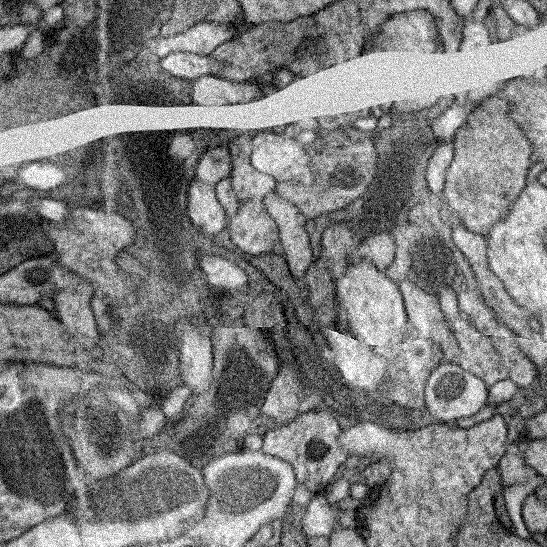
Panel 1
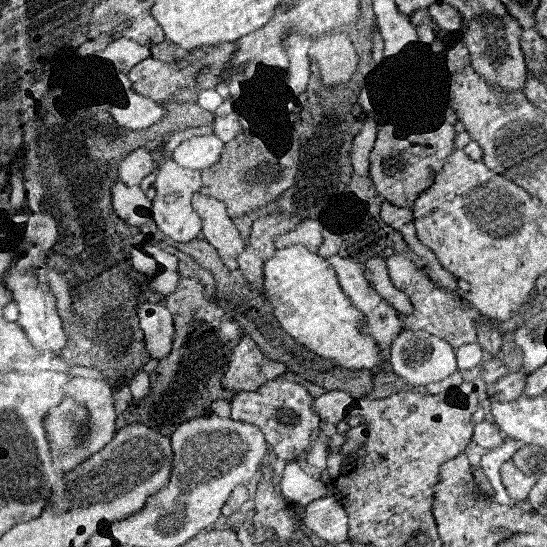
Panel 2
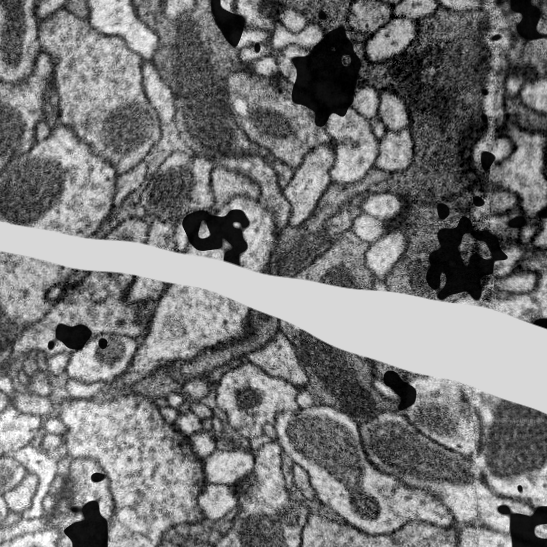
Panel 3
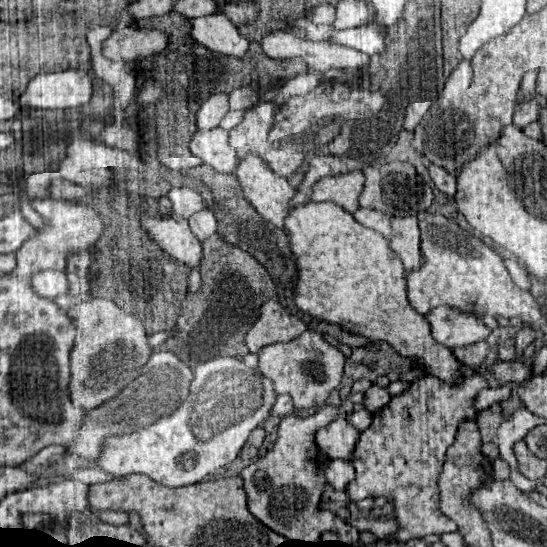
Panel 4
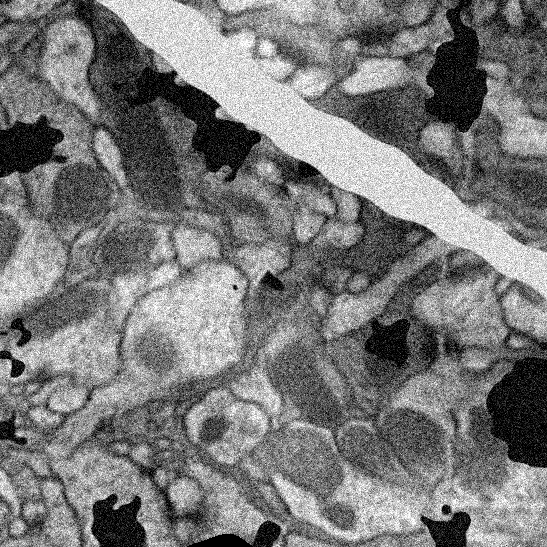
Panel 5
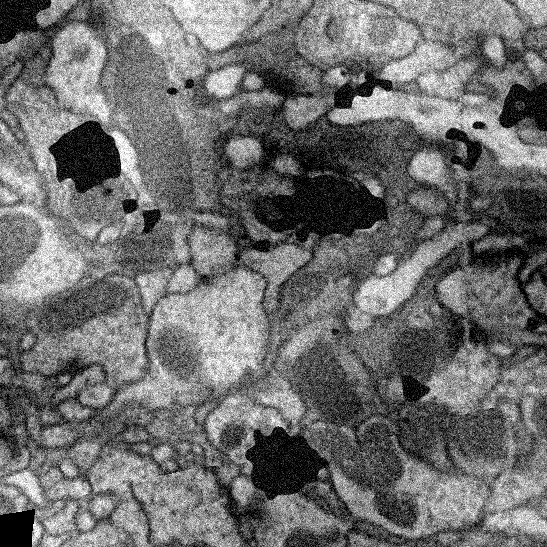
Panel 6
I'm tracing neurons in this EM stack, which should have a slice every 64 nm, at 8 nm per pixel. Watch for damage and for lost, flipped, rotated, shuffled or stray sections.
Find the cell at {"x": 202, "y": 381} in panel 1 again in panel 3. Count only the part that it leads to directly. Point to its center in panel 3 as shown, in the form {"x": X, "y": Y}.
{"x": 382, "y": 256}

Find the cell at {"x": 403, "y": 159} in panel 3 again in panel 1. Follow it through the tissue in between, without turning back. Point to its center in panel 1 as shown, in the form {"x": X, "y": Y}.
{"x": 204, "y": 211}

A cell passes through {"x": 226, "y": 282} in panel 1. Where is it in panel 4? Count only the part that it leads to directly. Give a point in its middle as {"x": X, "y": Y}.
{"x": 186, "y": 202}

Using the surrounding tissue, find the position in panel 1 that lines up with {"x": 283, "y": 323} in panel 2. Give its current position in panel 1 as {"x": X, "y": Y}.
{"x": 321, "y": 356}

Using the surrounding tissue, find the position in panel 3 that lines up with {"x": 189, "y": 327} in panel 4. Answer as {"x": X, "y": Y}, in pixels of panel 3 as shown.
{"x": 363, "y": 384}

